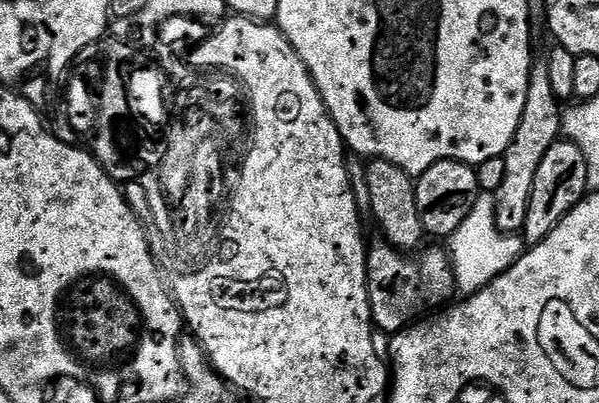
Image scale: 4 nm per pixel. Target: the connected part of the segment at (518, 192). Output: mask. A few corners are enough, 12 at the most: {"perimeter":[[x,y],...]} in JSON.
{"perimeter":[[548,63],[530,66],[520,127],[492,195],[496,227],[521,234],[532,183],[563,136]]}

